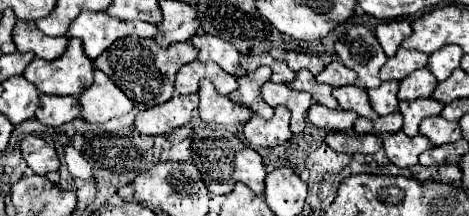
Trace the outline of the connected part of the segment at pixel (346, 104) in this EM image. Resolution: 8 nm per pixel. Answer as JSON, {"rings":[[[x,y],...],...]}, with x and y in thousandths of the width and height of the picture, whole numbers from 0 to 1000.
{"rings":[[[733,394],[733,403],[712,403],[708,440],[716,449],[716,468],[725,477],[729,505],[759,514],[768,542],[780,542],[793,560],[806,551],[802,514],[789,495],[789,468],[785,468],[785,440],[776,412],[755,403],[755,394]]]}

